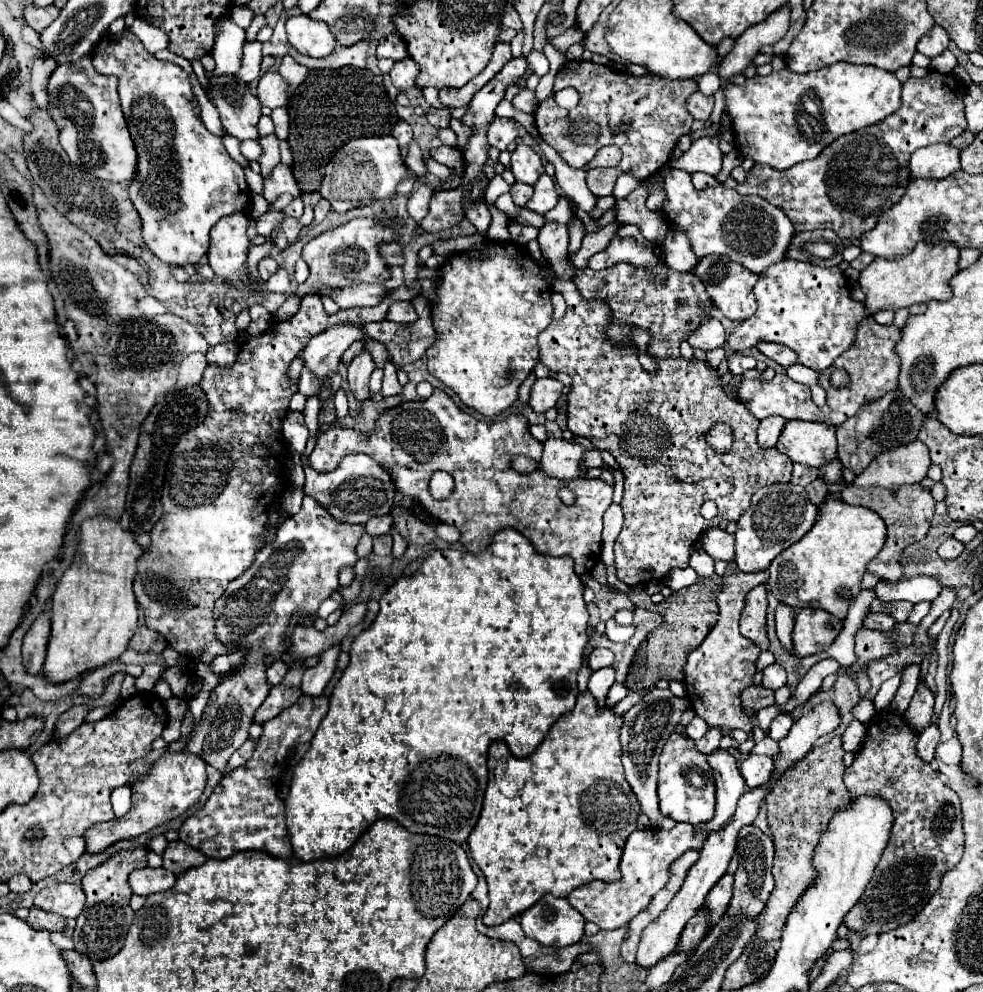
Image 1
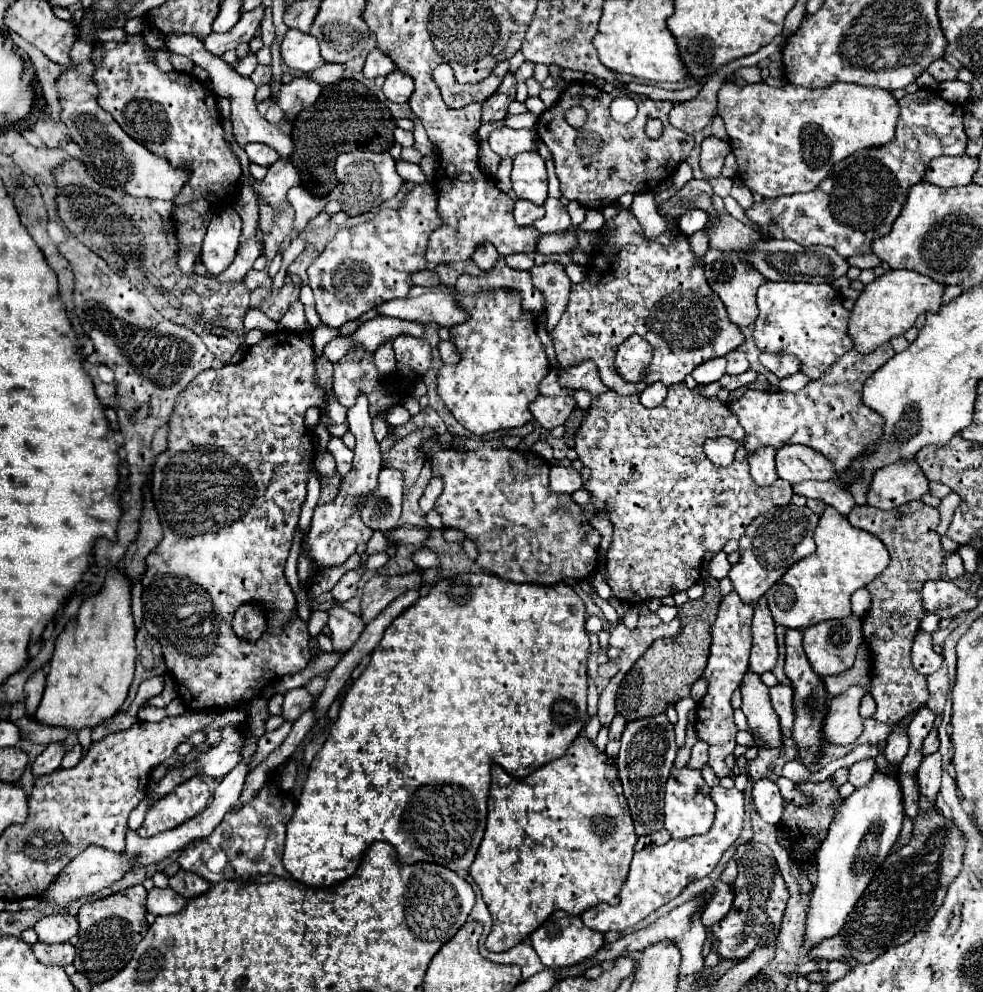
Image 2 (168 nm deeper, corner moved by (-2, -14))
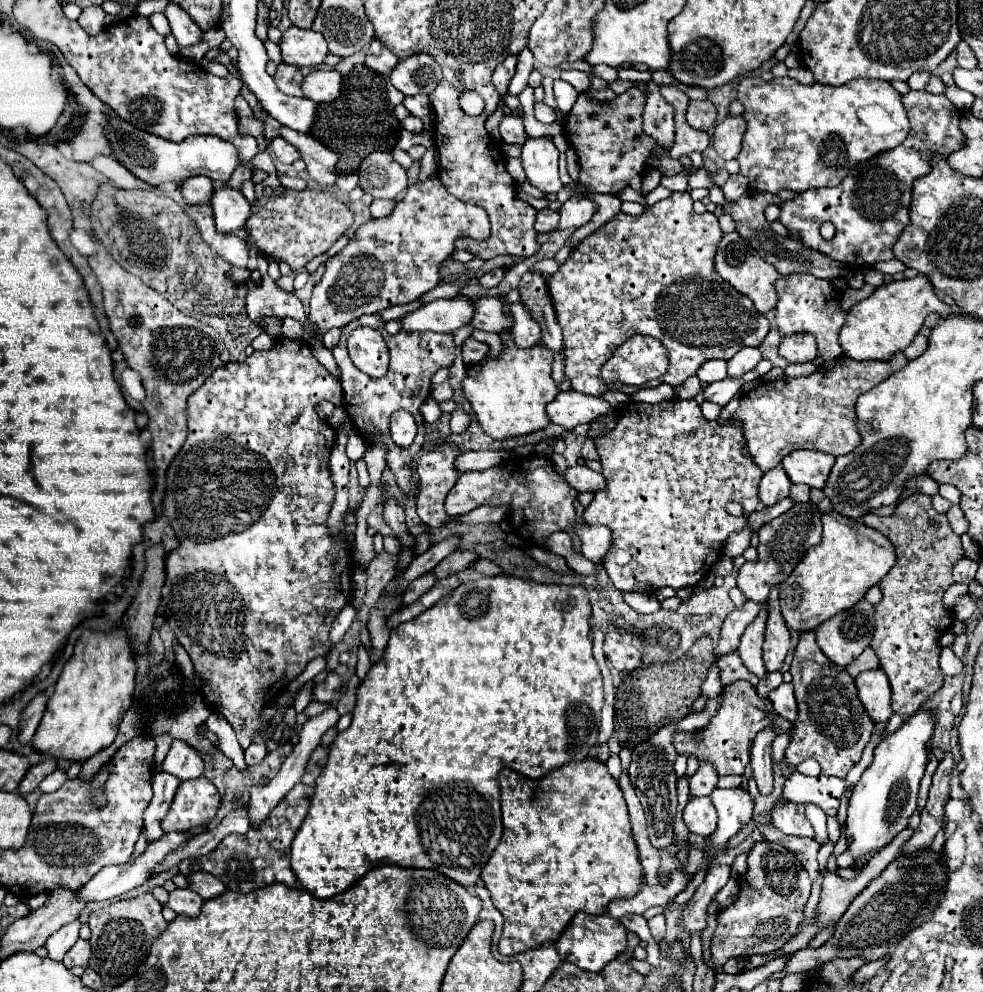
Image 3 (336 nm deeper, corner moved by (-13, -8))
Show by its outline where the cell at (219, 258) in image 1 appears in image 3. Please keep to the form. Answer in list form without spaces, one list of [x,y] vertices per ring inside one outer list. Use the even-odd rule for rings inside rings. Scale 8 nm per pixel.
[[[215,184],[211,196],[211,208],[217,222],[217,230],[223,234],[231,234],[237,228],[243,228],[247,216],[251,214],[251,204],[245,196],[227,184]]]

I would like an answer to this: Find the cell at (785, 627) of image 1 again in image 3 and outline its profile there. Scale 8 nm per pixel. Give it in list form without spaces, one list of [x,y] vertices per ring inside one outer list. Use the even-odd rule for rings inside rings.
[[[801,632],[795,656],[791,662],[793,688],[797,698],[797,720],[793,724],[793,738],[785,748],[787,766],[795,768],[805,758],[813,758],[821,766],[821,774],[845,778],[847,772],[861,760],[875,722],[863,708],[855,680],[845,668],[833,664],[817,646],[815,632]]]

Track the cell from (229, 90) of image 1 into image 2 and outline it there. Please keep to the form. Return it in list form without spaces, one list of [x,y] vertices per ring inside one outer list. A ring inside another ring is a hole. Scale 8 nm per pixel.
[[[248,144],[244,146],[250,162],[256,162],[256,164],[262,164],[262,166],[272,166],[280,156],[276,150],[272,150],[270,146],[264,146],[264,144]]]

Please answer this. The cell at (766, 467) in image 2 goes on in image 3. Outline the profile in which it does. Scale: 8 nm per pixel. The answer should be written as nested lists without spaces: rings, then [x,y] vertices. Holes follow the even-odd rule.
[[[781,466],[769,470],[763,474],[761,478],[761,484],[759,484],[759,500],[765,508],[777,504],[779,500],[787,498],[789,494],[789,486],[791,482],[787,480],[787,474],[783,472]]]

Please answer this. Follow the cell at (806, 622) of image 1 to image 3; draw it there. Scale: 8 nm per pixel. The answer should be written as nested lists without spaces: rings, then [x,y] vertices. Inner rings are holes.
[[[867,600],[857,602],[853,608],[823,622],[815,634],[823,654],[839,664],[847,666],[855,660],[871,642],[875,630],[875,606]]]

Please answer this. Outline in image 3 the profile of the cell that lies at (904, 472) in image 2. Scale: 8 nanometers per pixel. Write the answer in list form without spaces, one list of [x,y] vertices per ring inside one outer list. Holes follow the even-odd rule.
[[[915,476],[905,484],[905,488],[915,488],[915,490],[927,494],[927,496],[935,496],[939,484],[935,480],[931,480],[929,476]]]

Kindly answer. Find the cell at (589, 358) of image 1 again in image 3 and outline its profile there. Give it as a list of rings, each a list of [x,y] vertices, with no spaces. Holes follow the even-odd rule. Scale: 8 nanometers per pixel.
[[[669,400],[669,402],[665,402],[665,408],[663,408],[663,404],[633,404],[631,402],[627,408],[629,410],[619,418],[615,430],[611,430],[605,436],[595,438],[595,446],[597,446],[597,452],[599,452],[601,464],[603,464],[603,476],[607,480],[607,488],[605,488],[607,492],[595,494],[593,502],[583,512],[583,520],[585,520],[585,524],[603,524],[603,526],[611,528],[611,534],[613,534],[611,548],[603,556],[601,564],[607,570],[607,574],[609,574],[609,578],[611,578],[611,582],[617,590],[621,590],[621,592],[657,592],[659,588],[665,588],[665,586],[671,586],[675,590],[685,588],[685,586],[693,588],[705,576],[705,572],[709,572],[711,566],[721,558],[723,544],[725,544],[727,536],[731,532],[745,528],[745,524],[747,524],[747,516],[737,518],[737,516],[727,514],[727,510],[725,510],[727,502],[739,502],[743,506],[745,514],[763,510],[763,504],[759,504],[759,498],[757,498],[757,490],[759,490],[759,482],[761,482],[761,470],[747,452],[745,438],[743,438],[743,432],[739,428],[739,422],[725,422],[723,426],[717,426],[717,422],[709,422],[709,420],[703,418],[701,408],[695,400]]]

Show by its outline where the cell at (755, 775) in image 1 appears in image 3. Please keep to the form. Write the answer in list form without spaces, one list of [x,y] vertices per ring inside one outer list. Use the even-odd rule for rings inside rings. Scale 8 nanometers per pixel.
[[[785,802],[777,808],[773,808],[773,824],[787,836],[801,836],[801,838],[813,838],[814,831],[805,818],[803,804],[791,804]]]

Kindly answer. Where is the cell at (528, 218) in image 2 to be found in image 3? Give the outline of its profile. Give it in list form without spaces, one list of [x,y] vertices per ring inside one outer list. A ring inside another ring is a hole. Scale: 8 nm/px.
[[[543,208],[539,214],[537,214],[537,220],[535,220],[535,230],[545,234],[545,232],[553,232],[557,228],[557,222],[559,222],[559,214],[549,210],[549,208]]]

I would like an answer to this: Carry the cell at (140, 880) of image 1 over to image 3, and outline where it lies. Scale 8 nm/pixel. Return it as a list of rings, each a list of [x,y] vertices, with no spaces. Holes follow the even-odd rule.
[[[173,890],[169,894],[169,902],[167,906],[177,912],[179,916],[199,916],[201,914],[201,906],[203,906],[203,898],[199,898],[193,890]]]

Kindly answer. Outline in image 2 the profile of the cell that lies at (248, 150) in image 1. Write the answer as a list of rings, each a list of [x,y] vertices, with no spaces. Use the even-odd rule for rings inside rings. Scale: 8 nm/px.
[[[170,34],[170,36],[166,38],[166,46],[168,46],[172,52],[184,54],[184,56],[188,56],[190,60],[194,60],[198,66],[202,66],[202,68],[210,74],[214,92],[216,92],[218,96],[226,96],[226,98],[232,102],[230,120],[232,120],[232,124],[234,124],[234,136],[236,136],[236,142],[240,144],[240,148],[244,148],[248,142],[262,142],[262,144],[268,144],[268,146],[272,146],[274,150],[278,150],[280,156],[286,156],[286,158],[288,158],[288,156],[292,154],[292,138],[290,138],[288,134],[282,134],[282,132],[280,132],[280,126],[268,124],[268,122],[258,114],[256,102],[254,102],[256,86],[254,86],[252,78],[240,76],[226,60],[222,60],[222,56],[208,52],[198,38]]]

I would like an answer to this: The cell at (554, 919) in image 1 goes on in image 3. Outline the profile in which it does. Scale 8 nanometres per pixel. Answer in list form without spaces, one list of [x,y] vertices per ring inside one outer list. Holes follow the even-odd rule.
[[[579,912],[571,924],[583,924],[585,920],[593,920],[597,922],[599,926],[603,926],[603,932],[591,932],[591,930],[585,930],[585,936],[583,938],[573,938],[571,930],[567,928],[561,938],[555,942],[555,948],[559,950],[559,956],[561,960],[565,962],[571,962],[571,964],[577,964],[579,968],[583,970],[589,970],[589,972],[601,972],[611,960],[615,960],[617,956],[621,956],[627,948],[627,930],[625,926],[615,920],[613,916],[607,916],[607,914],[601,914],[601,916],[589,916],[585,912]]]

